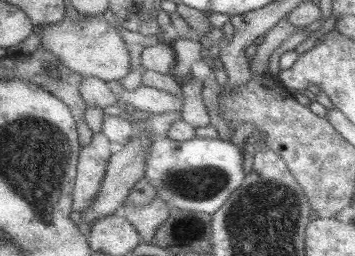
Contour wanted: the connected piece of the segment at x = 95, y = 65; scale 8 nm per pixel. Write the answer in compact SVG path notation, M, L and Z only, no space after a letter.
M66 16L55 24L34 26L41 43L39 49L47 49L55 57L59 57L67 68L79 73L82 77L97 77L105 82L118 81L129 74L131 59L136 55L127 51L125 41L119 30L107 23L102 16L88 16L86 20L72 21Z

